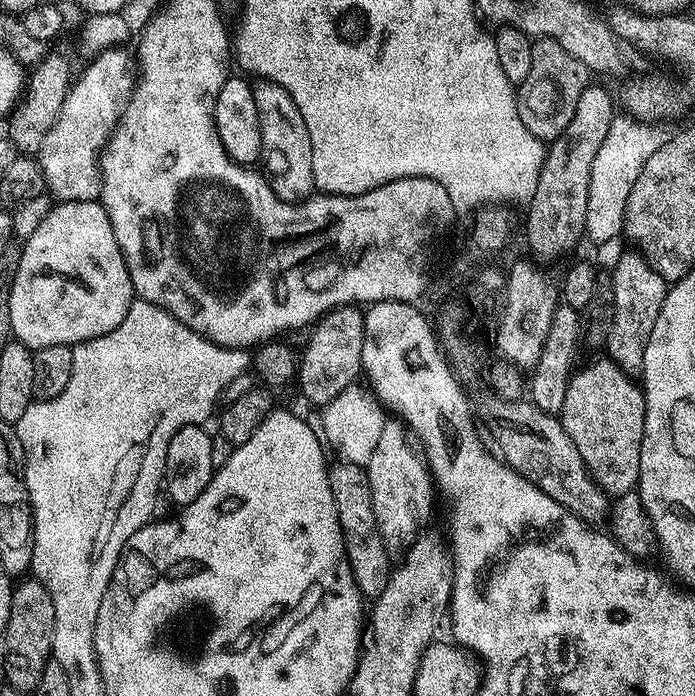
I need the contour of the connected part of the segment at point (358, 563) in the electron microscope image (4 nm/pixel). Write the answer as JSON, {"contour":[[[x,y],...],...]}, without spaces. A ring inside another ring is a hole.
{"contour":[[[336,462],[329,467],[328,481],[330,494],[334,494],[334,510],[338,510],[338,526],[344,539],[344,559],[354,574],[360,595],[365,598],[378,597],[382,590],[386,590],[390,575],[390,552],[384,547],[384,540],[378,534],[378,526],[374,522],[374,498],[370,498],[367,471],[358,465]]]}

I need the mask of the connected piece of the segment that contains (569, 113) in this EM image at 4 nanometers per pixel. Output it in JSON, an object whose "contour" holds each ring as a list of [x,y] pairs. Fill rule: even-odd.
{"contour":[[[537,39],[532,53],[530,74],[516,88],[518,118],[522,118],[522,126],[526,126],[537,140],[551,142],[559,138],[566,126],[570,126],[578,98],[582,98],[582,90],[586,90],[590,83],[590,73],[578,58],[574,58],[574,54],[570,54],[570,50],[562,50],[562,46],[553,40]]]}

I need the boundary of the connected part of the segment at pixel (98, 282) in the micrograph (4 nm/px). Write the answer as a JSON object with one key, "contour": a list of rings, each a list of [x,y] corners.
{"contour":[[[100,200],[56,202],[50,214],[42,218],[38,230],[23,241],[21,261],[10,290],[11,335],[33,350],[59,344],[81,344],[110,334],[110,330],[114,330],[122,318],[126,318],[126,310],[130,310],[133,299],[130,274],[103,203]]]}

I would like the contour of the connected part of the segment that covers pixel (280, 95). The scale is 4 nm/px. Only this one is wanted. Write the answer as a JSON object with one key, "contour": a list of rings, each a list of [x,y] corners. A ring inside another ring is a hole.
{"contour":[[[257,83],[252,93],[254,94],[254,106],[258,106],[258,126],[262,130],[262,164],[268,167],[269,172],[267,172],[266,179],[271,184],[277,199],[295,205],[313,195],[316,188],[314,158],[310,154],[310,130],[306,130],[306,118],[302,118],[302,110],[294,106],[294,98],[290,98],[290,94],[286,94],[277,84]]]}

